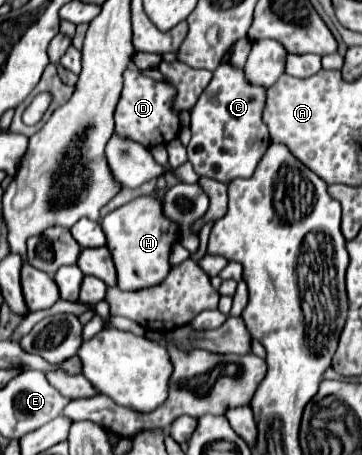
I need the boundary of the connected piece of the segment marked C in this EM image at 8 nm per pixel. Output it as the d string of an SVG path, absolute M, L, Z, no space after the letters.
M226 62L214 70L214 76L196 106L192 108L192 140L188 144L188 160L198 176L208 176L220 182L234 178L250 178L270 146L270 132L262 120L266 106L266 88L250 84L244 68Z

